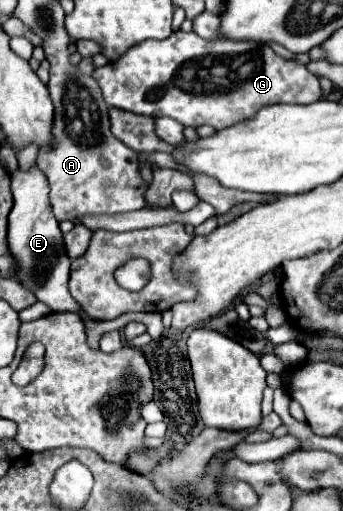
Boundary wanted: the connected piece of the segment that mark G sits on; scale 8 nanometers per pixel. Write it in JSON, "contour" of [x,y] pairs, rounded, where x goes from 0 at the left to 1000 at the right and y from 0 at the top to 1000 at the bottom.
{"contour":[[[507,61],[472,80],[414,80],[338,123],[274,135],[268,151],[286,159],[315,209],[431,229],[496,229],[554,249],[618,245],[624,252],[653,252],[735,229],[770,205],[898,205],[939,190],[933,159],[892,127],[805,108],[770,84],[595,80],[571,65],[536,61]]]}

